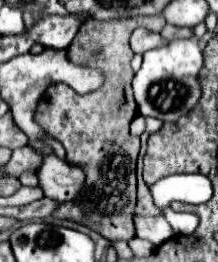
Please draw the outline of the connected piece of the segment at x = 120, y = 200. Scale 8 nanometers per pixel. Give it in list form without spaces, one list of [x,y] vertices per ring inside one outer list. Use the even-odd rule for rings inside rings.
[[[139,16],[139,18],[125,18],[125,20],[111,20],[111,22],[97,22],[85,20],[81,32],[75,36],[73,44],[67,48],[69,60],[77,64],[101,66],[105,72],[105,84],[101,90],[91,94],[79,96],[67,84],[51,84],[37,106],[37,124],[59,140],[65,148],[67,162],[75,164],[85,170],[87,182],[81,194],[75,200],[59,202],[57,210],[53,212],[55,218],[65,218],[79,222],[107,240],[125,240],[129,242],[135,238],[135,164],[139,156],[139,138],[131,136],[129,124],[137,114],[137,104],[133,100],[131,78],[133,70],[129,66],[133,52],[129,48],[131,32],[143,26],[147,30],[159,32],[165,26],[163,16]],[[97,184],[97,194],[87,194]]]

